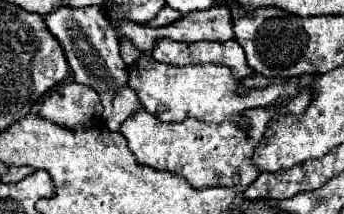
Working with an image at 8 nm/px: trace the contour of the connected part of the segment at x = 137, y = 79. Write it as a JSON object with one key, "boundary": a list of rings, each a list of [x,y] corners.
{"boundary":[[[141,54],[129,68],[129,86],[137,94],[141,106],[157,116],[161,122],[183,122],[185,118],[197,118],[201,122],[223,122],[241,120],[245,108],[265,108],[279,96],[295,96],[297,80],[291,78],[287,84],[271,84],[267,88],[255,88],[247,96],[241,96],[239,80],[233,78],[231,70],[217,64],[197,66],[169,66],[155,62],[151,54]]]}

